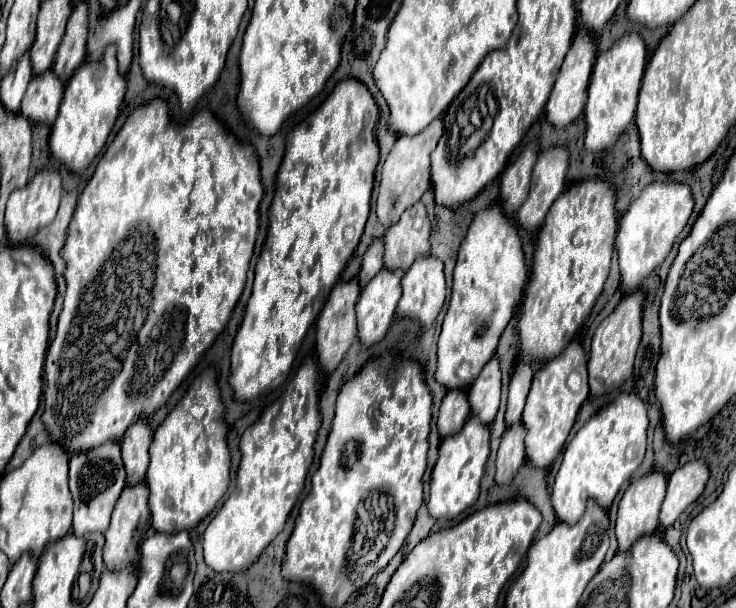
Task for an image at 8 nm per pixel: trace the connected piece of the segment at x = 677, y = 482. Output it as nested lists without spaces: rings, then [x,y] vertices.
[[[694,459],[668,477],[668,493],[660,509],[662,527],[670,527],[682,515],[682,511],[702,495],[708,475],[710,471],[704,461]]]

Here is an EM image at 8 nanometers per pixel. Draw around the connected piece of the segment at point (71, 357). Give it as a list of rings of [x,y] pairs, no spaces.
[[[154,99],[146,105],[134,109],[124,127],[118,131],[106,153],[100,157],[92,179],[88,181],[84,193],[78,199],[74,217],[68,227],[68,237],[62,249],[62,257],[66,261],[64,277],[66,277],[66,297],[64,307],[58,319],[56,337],[48,347],[46,365],[44,365],[44,413],[42,421],[50,433],[50,437],[68,453],[90,451],[106,441],[120,441],[126,429],[138,419],[150,417],[156,409],[160,409],[174,389],[184,381],[190,369],[196,365],[198,357],[214,343],[214,339],[226,327],[242,291],[246,285],[246,273],[250,267],[250,257],[256,243],[258,233],[258,205],[262,201],[262,183],[260,183],[260,167],[256,153],[250,145],[240,143],[234,135],[228,135],[224,125],[210,113],[200,111],[188,121],[184,127],[174,127],[168,117],[168,103],[162,99]]]

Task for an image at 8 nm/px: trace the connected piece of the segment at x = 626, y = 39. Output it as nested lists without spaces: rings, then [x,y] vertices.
[[[628,33],[620,41],[612,45],[612,49],[598,55],[590,87],[588,87],[588,103],[584,111],[586,119],[586,139],[584,145],[588,151],[604,151],[612,147],[624,129],[630,125],[636,113],[640,81],[646,67],[646,45],[638,33]]]

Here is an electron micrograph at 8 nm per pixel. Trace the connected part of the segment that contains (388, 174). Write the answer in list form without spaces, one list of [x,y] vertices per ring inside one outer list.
[[[438,117],[422,133],[418,133],[414,137],[402,135],[396,139],[396,143],[394,143],[390,155],[386,157],[384,167],[382,167],[380,193],[378,193],[378,205],[376,205],[378,221],[384,227],[396,223],[396,219],[400,219],[404,209],[410,207],[412,203],[420,201],[424,191],[430,189],[430,153],[436,149],[438,139],[442,135],[442,129],[444,129],[442,117]]]

